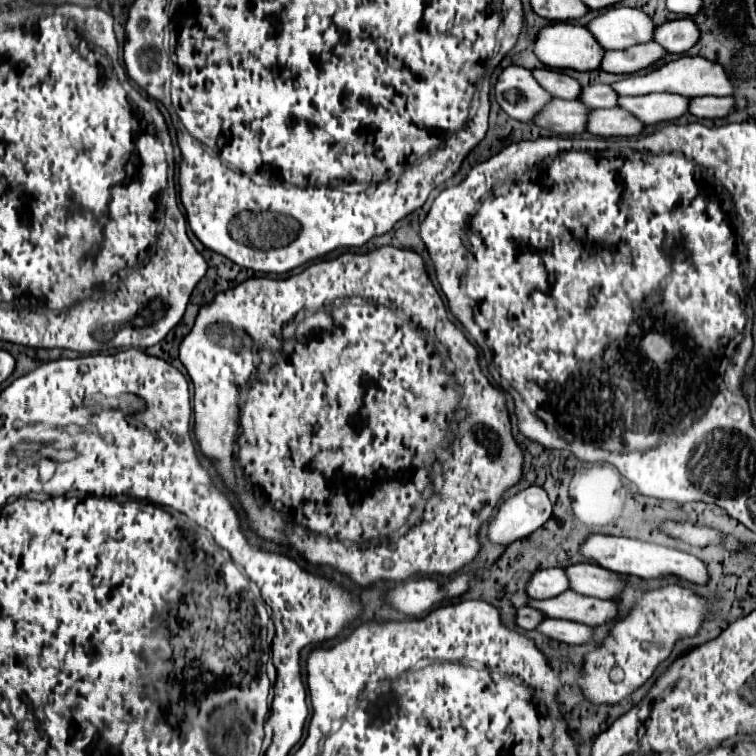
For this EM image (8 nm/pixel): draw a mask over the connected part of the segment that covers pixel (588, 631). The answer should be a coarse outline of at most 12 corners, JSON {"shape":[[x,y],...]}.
{"shape":[[547,618],[537,628],[565,644],[587,644],[593,628]]}

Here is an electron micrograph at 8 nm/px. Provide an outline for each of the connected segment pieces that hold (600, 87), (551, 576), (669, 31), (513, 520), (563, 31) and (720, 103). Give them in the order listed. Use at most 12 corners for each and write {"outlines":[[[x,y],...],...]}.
{"outlines":[[[607,84],[585,86],[581,102],[589,108],[615,108],[617,92]],[[565,568],[539,570],[529,596],[547,600],[569,590]],[[693,18],[671,20],[655,30],[655,42],[685,54],[701,32]],[[541,486],[507,498],[489,524],[495,544],[529,536],[551,518]],[[569,22],[543,28],[533,44],[549,68],[597,70],[597,38]],[[703,96],[691,100],[699,118],[725,118],[735,98]]]}

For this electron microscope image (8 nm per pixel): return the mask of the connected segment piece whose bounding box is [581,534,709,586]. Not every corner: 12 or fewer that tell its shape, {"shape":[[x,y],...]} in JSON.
{"shape":[[593,534],[585,558],[639,578],[705,586],[697,556],[637,538]]}

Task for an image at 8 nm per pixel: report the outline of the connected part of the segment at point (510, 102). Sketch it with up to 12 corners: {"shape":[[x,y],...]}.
{"shape":[[507,66],[495,100],[519,122],[531,122],[553,96],[533,72]]}

